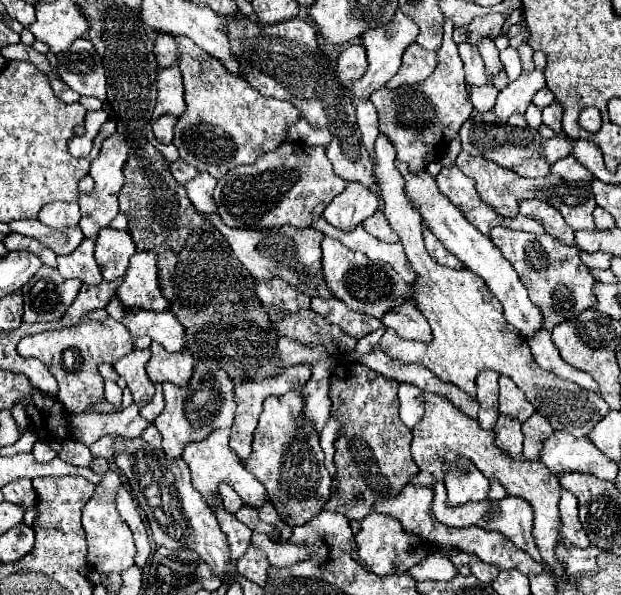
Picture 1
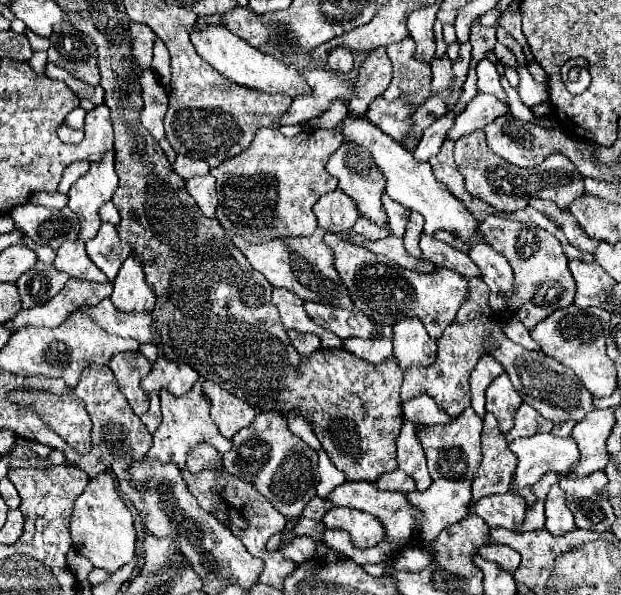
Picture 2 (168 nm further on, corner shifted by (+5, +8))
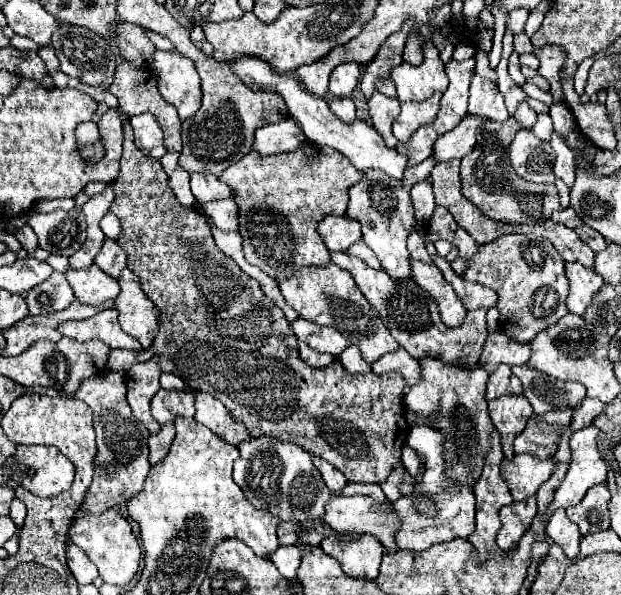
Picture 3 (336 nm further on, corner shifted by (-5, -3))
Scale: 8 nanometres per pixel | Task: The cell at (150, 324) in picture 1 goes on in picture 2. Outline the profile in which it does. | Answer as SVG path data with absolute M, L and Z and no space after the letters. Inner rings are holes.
M110 298L102 300L98 306L80 308L88 312L108 334L116 334L120 338L134 338L138 342L156 342L152 334L154 316L152 312L122 312L110 302Z

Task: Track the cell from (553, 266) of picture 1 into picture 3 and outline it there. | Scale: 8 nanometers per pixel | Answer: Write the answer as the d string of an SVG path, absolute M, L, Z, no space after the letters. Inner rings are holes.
M514 233L498 237L488 245L480 245L478 253L464 269L464 279L486 285L498 293L498 327L518 343L528 343L538 331L568 315L564 261L554 251L554 245L540 235Z

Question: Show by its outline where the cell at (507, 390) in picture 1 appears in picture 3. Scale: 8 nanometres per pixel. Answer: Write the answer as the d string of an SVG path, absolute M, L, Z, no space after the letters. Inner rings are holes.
M504 395L500 399L490 401L488 409L490 409L490 419L494 423L494 429L500 433L504 457L510 459L514 455L512 443L516 435L526 427L526 421L532 415L532 407L524 399L524 395Z

